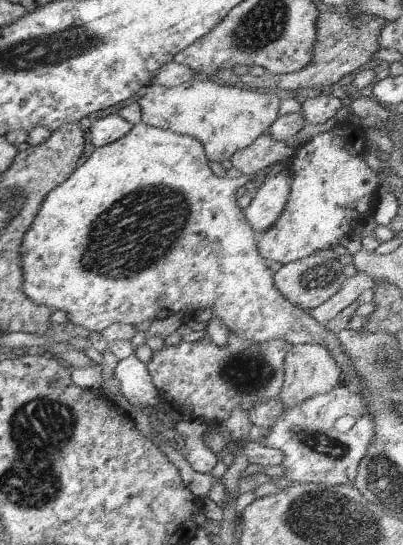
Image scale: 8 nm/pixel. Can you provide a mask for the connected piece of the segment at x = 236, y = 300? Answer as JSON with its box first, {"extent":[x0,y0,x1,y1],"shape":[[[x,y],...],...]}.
{"extent":[18,121,371,394],"shape":[[[140,121],[133,125],[131,131],[122,138],[115,140],[112,144],[96,147],[94,153],[61,185],[53,188],[39,208],[33,223],[21,239],[21,246],[18,254],[23,256],[23,289],[25,295],[33,300],[33,303],[52,307],[57,313],[59,310],[70,312],[70,323],[80,324],[90,328],[91,335],[96,341],[101,341],[100,334],[104,328],[111,324],[120,322],[122,324],[138,324],[144,320],[164,319],[176,314],[183,308],[192,309],[194,313],[198,309],[212,306],[211,318],[216,315],[223,320],[230,333],[236,333],[241,339],[254,339],[256,342],[266,342],[270,339],[282,339],[290,345],[300,343],[320,343],[330,350],[337,365],[341,368],[341,376],[349,392],[365,394],[371,388],[368,381],[359,373],[355,362],[346,356],[341,349],[338,334],[326,329],[324,324],[319,323],[310,317],[306,310],[295,307],[289,300],[286,300],[280,291],[275,287],[273,273],[269,269],[269,263],[262,258],[257,247],[257,237],[250,224],[247,224],[245,211],[238,208],[234,190],[238,192],[240,186],[246,185],[246,177],[242,180],[224,180],[214,174],[208,165],[209,158],[206,156],[204,145],[195,138],[188,135],[181,135],[168,129],[149,125]]]}

